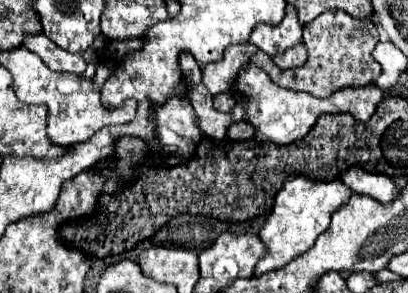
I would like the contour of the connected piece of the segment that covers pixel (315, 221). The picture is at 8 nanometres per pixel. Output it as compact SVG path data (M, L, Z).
M295 177L283 185L283 189L277 193L273 209L265 221L265 225L259 231L259 239L265 243L267 253L261 257L261 261L255 267L255 275L263 275L273 269L281 269L293 257L313 247L315 239L329 227L331 213L343 205L351 195L351 189L341 185L339 179L331 183L321 181L309 181L307 177Z

